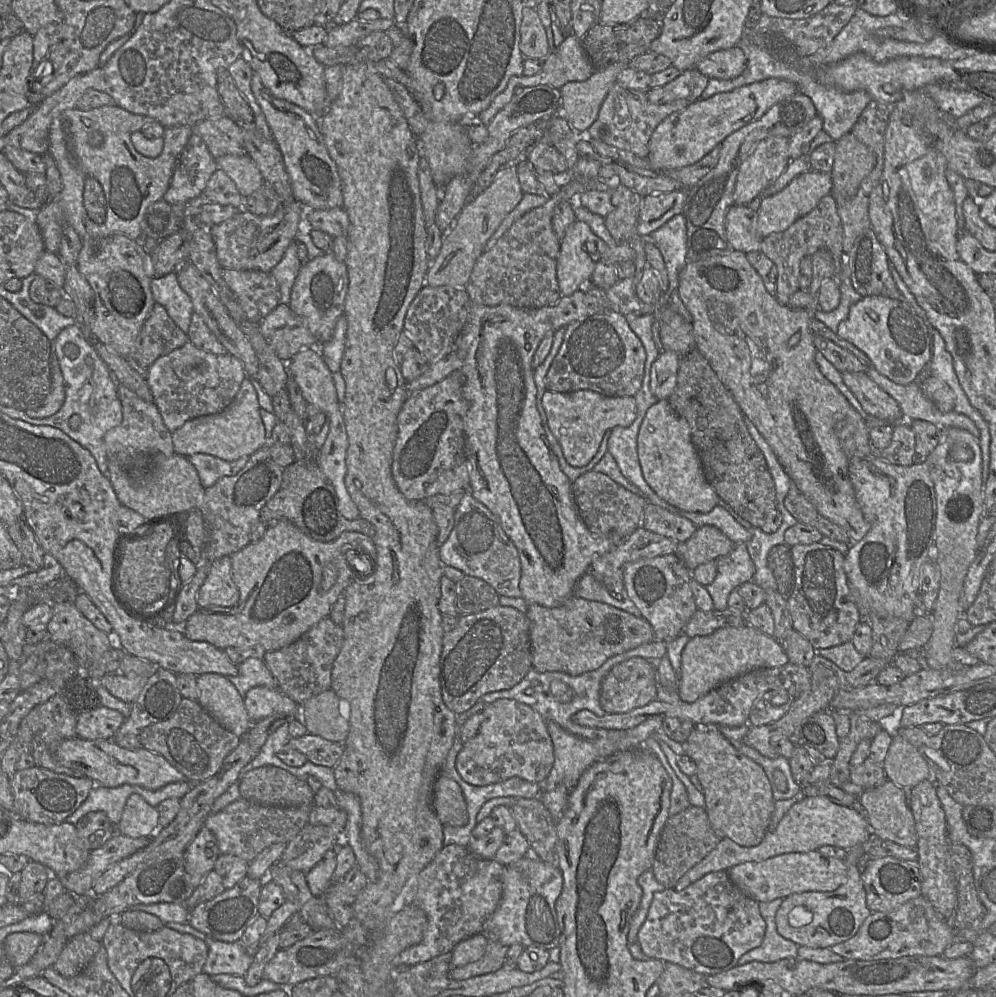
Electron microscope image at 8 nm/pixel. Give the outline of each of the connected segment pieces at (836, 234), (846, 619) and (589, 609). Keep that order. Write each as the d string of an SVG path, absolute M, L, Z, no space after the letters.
M831 194L824 196L818 205L808 214L799 218L789 228L783 232L772 233L761 240L760 252L767 256L776 267L776 291L774 296L780 304L788 305L790 297L799 290L799 273L800 263L803 257L812 256L820 249L827 249L832 254L836 265L836 274L833 278L838 279L838 274L841 267L843 244L843 225L838 213L837 203Z
M820 542L794 545L791 547L791 555L795 581L787 603L793 629L802 634L815 649L830 648L845 642L852 642L855 630L863 619L849 588L844 569L845 555Z
M575 596L557 607L528 605L532 669L579 676L601 667L609 658L655 640L651 624L605 603Z

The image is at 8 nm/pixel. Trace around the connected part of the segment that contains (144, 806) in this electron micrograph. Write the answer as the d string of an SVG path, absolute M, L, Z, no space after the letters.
M139 794L130 795L117 831L131 838L151 838L158 829L160 827L157 808L148 804Z

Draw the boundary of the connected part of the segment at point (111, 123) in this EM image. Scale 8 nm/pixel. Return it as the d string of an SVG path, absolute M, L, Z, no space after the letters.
M118 105L102 106L88 111L68 109L53 119L49 130L48 153L53 157L59 170L62 191L58 197L50 199L37 211L36 224L46 251L58 253L66 225L72 226L81 240L123 235L132 240L142 241L143 216L151 204L163 199L179 156L193 133L193 128L189 126L165 128L161 154L156 158L147 158L136 151L131 135L154 122L157 121L151 117L131 113Z

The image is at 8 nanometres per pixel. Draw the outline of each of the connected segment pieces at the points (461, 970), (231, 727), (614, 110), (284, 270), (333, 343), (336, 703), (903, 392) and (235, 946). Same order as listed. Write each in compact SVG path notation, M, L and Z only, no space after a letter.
M489 940L485 954L479 960L452 968L448 975L453 980L466 980L495 972L505 964L507 948L498 941Z
M205 673L197 676L198 703L224 728L243 737L251 727L243 697L226 676Z
M615 82L605 97L596 120L585 135L589 140L599 140L647 158L648 144L656 127L672 113L687 107L690 102L679 99L666 104L653 104L647 98L647 91L627 89Z
M293 241L287 247L280 262L270 272L278 283L281 304L288 305L290 303L292 287L300 268L297 244Z
M341 315L335 324L331 339L317 346L327 365L336 389L338 401L343 404L345 398L345 382L341 374L341 361L345 349L347 320Z
M329 689L300 705L300 716L308 733L332 742L343 743L349 731L348 707L349 703L346 700L339 699L335 692Z
M929 364L919 373L917 379L908 385L894 383L872 366L868 366L866 373L898 403L902 421L924 420L932 423L939 430L950 427L960 428L979 439L980 432L970 418L954 410L946 413L940 412L924 394L922 383L931 375Z
M170 922L164 927L190 934L206 943L209 951L202 972L209 976L231 974L244 977L251 966L253 951L241 940L234 943L215 940L192 927L189 922Z

